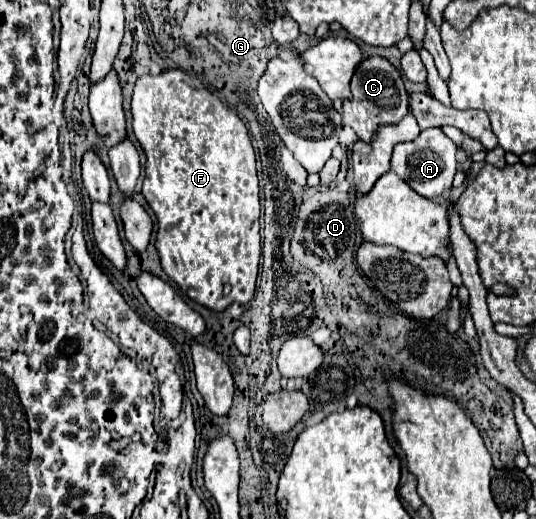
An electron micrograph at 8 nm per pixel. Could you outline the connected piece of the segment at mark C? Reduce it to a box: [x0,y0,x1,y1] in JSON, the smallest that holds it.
[345,57,409,141]

